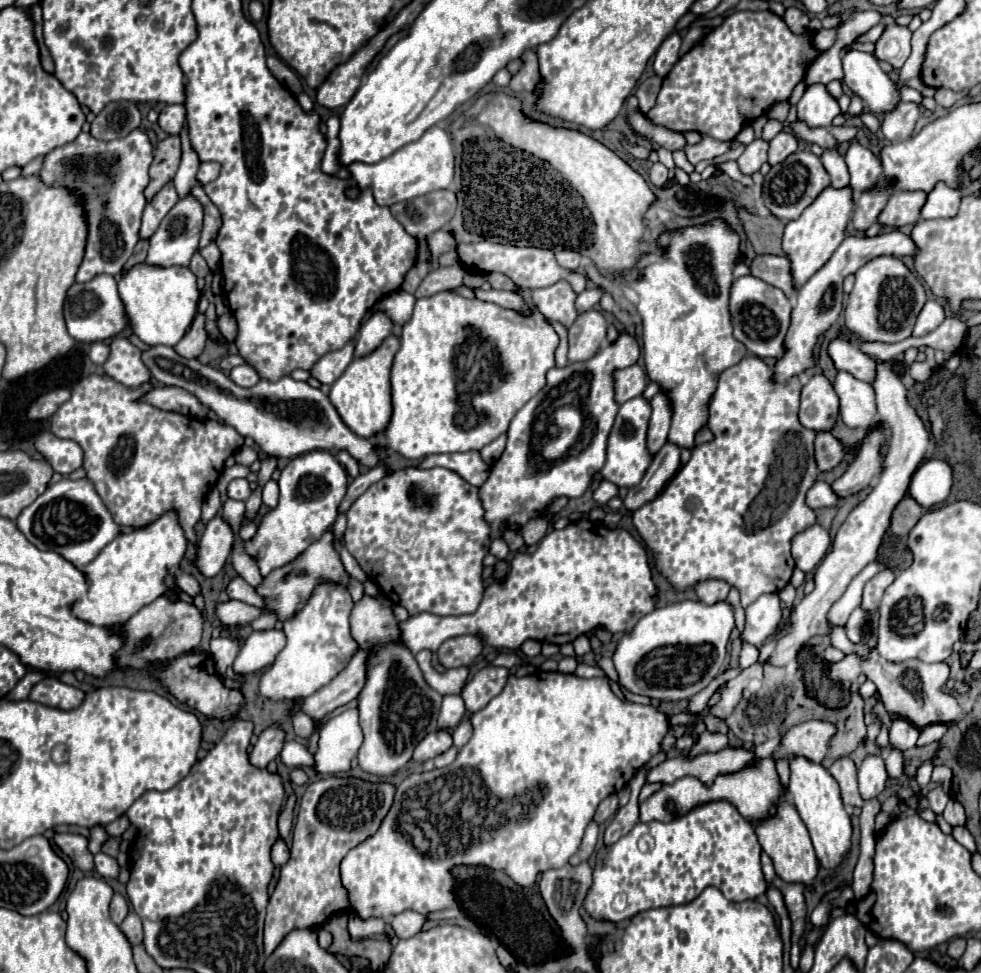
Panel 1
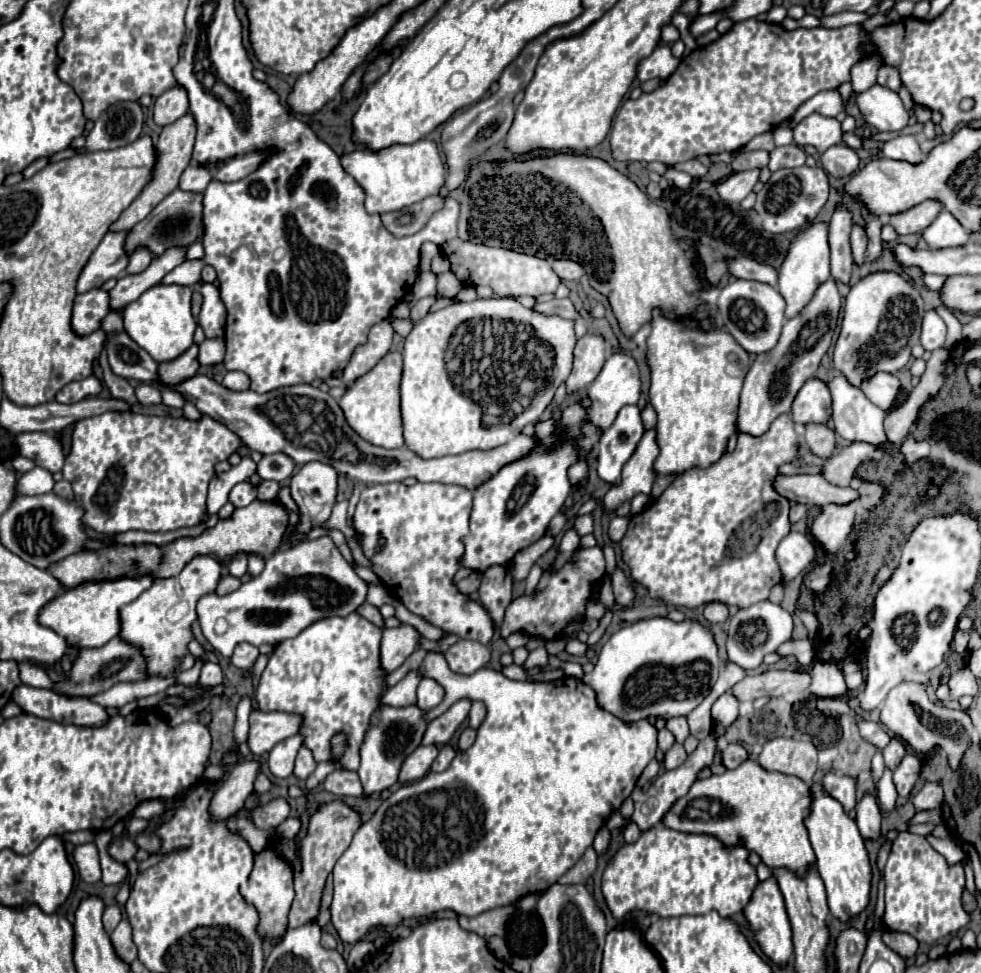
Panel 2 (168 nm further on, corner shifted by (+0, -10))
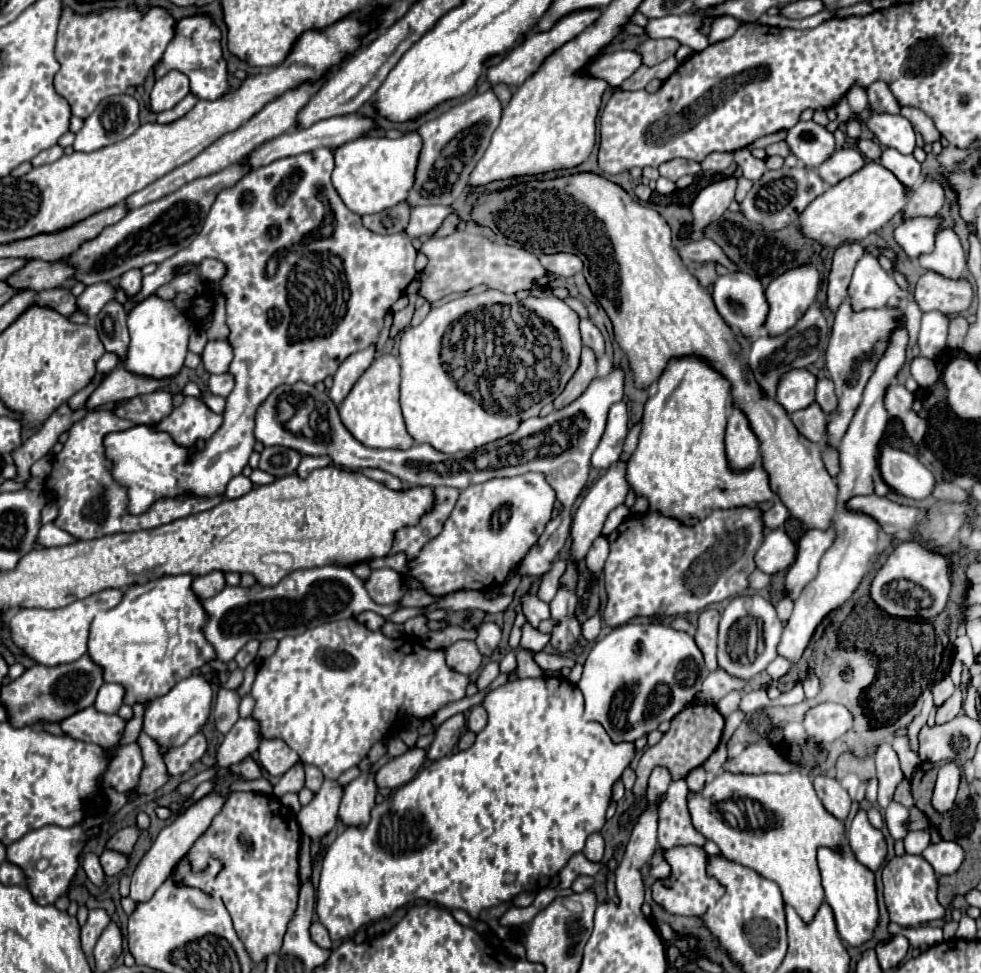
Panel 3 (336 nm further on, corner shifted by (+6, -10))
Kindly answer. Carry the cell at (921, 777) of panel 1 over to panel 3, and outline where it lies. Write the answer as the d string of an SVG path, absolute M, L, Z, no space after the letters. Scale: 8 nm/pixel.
M940 840L936 844L930 844L922 856L932 864L936 874L954 874L962 862L964 862L964 850L960 844L950 840Z

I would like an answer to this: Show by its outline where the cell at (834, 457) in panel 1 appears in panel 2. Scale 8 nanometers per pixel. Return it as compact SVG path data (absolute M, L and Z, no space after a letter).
M806 424L802 440L820 458L828 458L834 452L834 430L826 424Z

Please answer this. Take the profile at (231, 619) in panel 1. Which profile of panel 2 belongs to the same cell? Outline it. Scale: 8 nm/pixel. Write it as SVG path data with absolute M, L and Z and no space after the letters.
M330 538L302 540L292 546L284 542L284 546L266 560L262 574L244 582L232 594L202 596L198 600L198 620L202 634L214 650L230 658L240 642L276 646L282 640L294 638L312 622L330 616L344 618L366 602L366 592L368 584L362 582L354 568L342 558Z

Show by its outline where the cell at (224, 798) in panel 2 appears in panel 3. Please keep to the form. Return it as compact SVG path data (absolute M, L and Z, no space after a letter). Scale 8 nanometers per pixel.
M208 792L204 798L200 798L194 806L190 806L182 816L174 818L174 822L170 826L166 826L156 842L152 844L152 848L144 854L144 858L138 862L134 874L132 874L132 884L130 884L130 898L134 902L146 902L154 896L154 892L160 888L160 884L172 874L172 870L178 866L178 862L188 854L190 846L210 828L210 822L214 820L214 816L218 816L218 810L222 810L222 806L226 804L226 796L218 794L218 792Z

